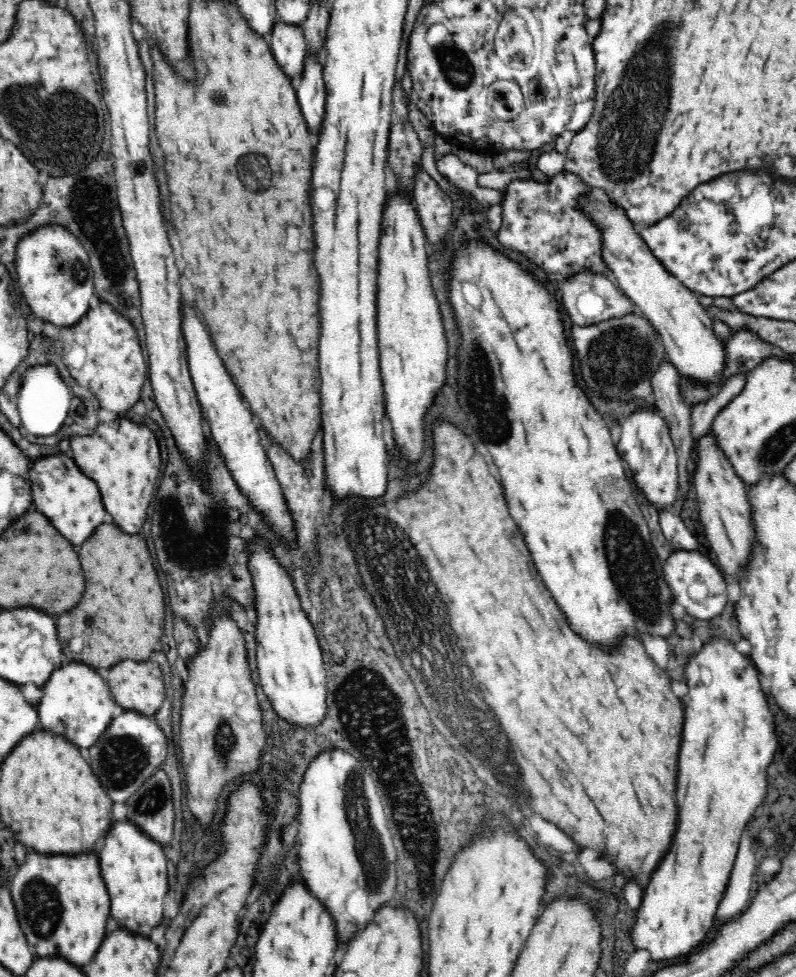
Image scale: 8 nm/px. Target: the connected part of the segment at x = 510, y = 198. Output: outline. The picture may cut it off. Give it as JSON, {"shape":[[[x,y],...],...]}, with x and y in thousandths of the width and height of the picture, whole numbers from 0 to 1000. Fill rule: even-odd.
{"shape":[[[711,175],[704,176],[692,182],[686,181],[683,187],[668,183],[647,183],[637,189],[637,194],[631,201],[631,229],[624,235],[624,244],[633,254],[649,256],[658,260],[676,274],[685,276],[687,285],[692,289],[705,290],[709,286],[717,284],[719,279],[726,277],[744,277],[751,280],[761,280],[764,273],[756,266],[755,242],[756,236],[747,232],[747,227],[730,215],[725,206],[731,200],[749,198],[744,192],[726,182],[726,179]]]}

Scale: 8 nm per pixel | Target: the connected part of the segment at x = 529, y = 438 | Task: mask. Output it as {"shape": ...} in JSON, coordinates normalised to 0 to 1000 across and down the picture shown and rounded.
{"shape":[[[597,245],[570,256],[570,265],[560,280],[563,280],[563,307],[570,317],[570,325],[575,332],[573,336],[578,340],[578,356],[575,356],[575,364],[573,364],[575,366],[573,395],[575,395],[578,420],[593,432],[588,436],[598,440],[598,446],[606,448],[606,454],[613,459],[613,463],[618,466],[621,475],[628,484],[629,498],[636,509],[641,528],[646,530],[651,540],[658,545],[658,553],[661,553],[663,563],[668,563],[671,577],[673,577],[681,594],[686,596],[688,604],[693,606],[693,610],[709,624],[719,645],[724,645],[724,649],[734,651],[736,655],[759,661],[761,665],[774,663],[789,647],[799,647],[802,653],[804,653],[804,647],[817,647],[817,649],[832,652],[839,651],[847,645],[847,633],[839,626],[839,620],[844,618],[843,603],[839,604],[839,597],[832,588],[832,575],[824,571],[824,565],[817,555],[814,537],[805,525],[807,520],[799,514],[788,488],[786,476],[775,462],[775,456],[769,452],[766,438],[763,436],[764,431],[741,412],[736,402],[724,394],[719,378],[722,372],[721,359],[714,354],[714,346],[709,342],[711,336],[704,327],[704,317],[701,317],[701,309],[696,301],[681,293],[681,289],[663,275],[658,277],[658,274],[648,266],[618,254],[616,250]]]}

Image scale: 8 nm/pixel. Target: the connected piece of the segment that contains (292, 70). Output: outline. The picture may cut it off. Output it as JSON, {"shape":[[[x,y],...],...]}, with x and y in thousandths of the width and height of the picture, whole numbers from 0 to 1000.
{"shape":[[[347,19],[337,40],[342,55],[349,67],[354,69],[354,73],[364,78],[366,82],[377,80],[387,57],[381,29]]]}

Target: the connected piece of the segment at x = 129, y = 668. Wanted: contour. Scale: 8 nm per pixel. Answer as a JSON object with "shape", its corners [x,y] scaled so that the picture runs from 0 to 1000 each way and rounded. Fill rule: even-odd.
{"shape":[[[153,676],[141,684],[126,684],[143,716],[155,726],[193,733],[206,719],[206,694],[198,678]]]}

